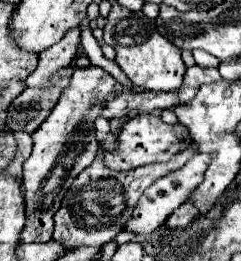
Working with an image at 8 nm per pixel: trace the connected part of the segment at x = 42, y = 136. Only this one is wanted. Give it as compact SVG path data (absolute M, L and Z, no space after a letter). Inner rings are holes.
M88 65L88 67L74 67L72 77L68 87L62 91L60 101L56 103L56 107L52 109L52 113L48 115L48 119L40 125L40 129L36 129L32 133L34 139L34 149L30 159L24 163L24 197L26 197L26 227L22 231L22 239L24 243L36 241L36 243L46 243L52 239L52 229L54 229L54 213L60 207L62 195L70 189L70 183L76 179L76 175L80 171L84 171L92 161L96 151L100 149L98 139L96 139L96 129L94 129L94 121L100 117L102 113L102 103L110 97L116 95L116 79L106 73L102 67L96 65Z

